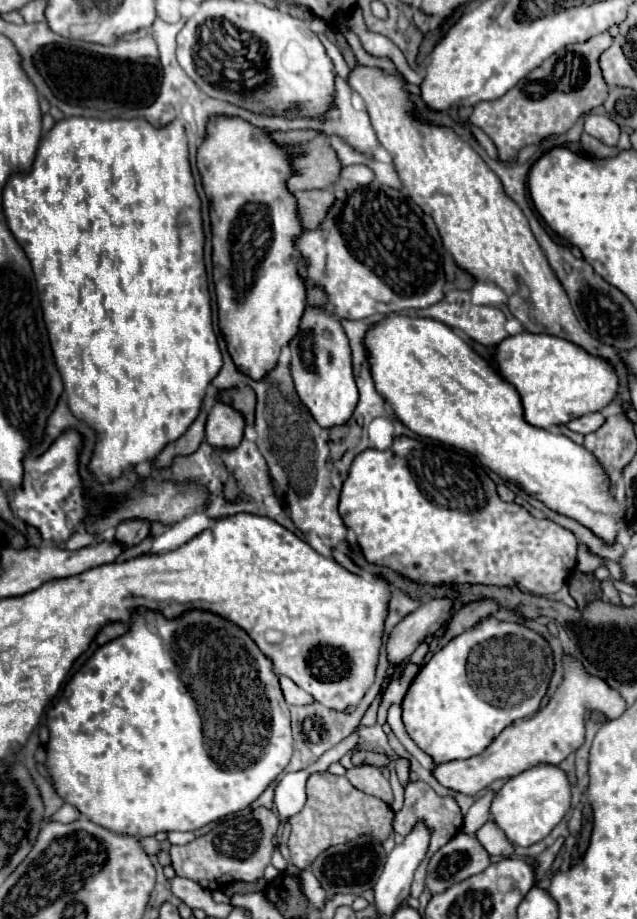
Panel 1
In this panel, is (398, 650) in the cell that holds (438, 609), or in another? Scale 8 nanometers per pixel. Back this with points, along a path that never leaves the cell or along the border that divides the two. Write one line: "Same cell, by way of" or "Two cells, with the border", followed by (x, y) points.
Same cell, by way of (415, 629)

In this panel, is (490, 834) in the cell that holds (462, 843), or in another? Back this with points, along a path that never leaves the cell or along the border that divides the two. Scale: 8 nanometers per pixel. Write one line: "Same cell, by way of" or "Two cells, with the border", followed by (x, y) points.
Two cells, with the border (475, 835), (475, 838), (481, 843), (481, 846), (489, 853), (490, 859), (493, 860)

